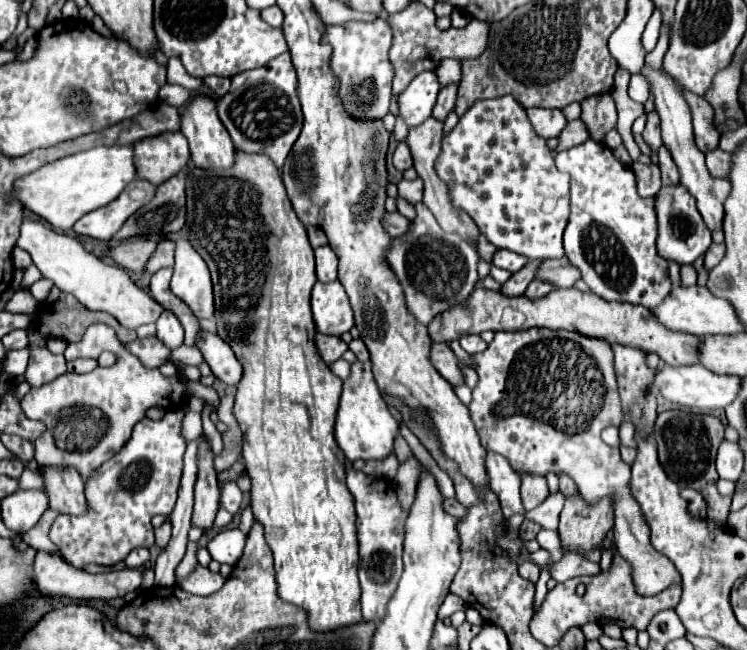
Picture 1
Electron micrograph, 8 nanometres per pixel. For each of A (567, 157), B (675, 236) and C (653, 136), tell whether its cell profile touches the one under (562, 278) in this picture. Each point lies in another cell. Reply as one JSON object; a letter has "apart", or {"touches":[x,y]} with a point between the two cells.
{"A":{"touches":[573,265]},"B":"apart","C":"apart"}

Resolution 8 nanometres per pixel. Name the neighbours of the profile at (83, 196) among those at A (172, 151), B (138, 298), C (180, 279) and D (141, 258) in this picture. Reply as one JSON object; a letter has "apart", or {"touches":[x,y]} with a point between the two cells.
{"A":{"touches":[133,161]},"B":{"touches":[52,228]},"C":"apart","D":"apart"}

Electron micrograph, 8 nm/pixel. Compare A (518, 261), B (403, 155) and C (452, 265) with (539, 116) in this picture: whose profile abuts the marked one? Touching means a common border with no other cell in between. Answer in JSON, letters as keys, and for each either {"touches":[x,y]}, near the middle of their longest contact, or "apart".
{"A":"apart","B":"apart","C":"apart"}

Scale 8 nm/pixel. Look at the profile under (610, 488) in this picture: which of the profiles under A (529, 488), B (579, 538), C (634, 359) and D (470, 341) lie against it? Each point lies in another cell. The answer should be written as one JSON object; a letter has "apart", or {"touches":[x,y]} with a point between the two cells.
{"A":{"touches":[533,474]},"B":{"touches":[597,501]},"C":{"touches":[617,383]},"D":{"touches":[481,351]}}

